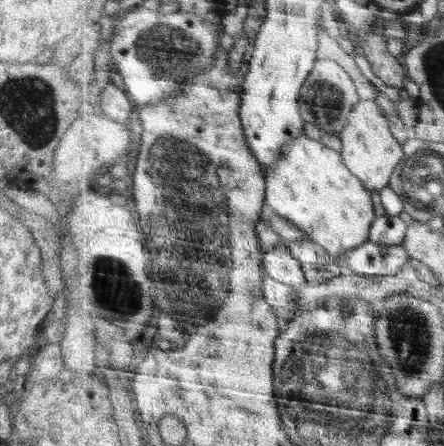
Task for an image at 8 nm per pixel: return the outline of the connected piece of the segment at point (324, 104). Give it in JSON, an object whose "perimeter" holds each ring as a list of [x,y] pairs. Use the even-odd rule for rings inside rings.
{"perimeter":[[[318,59],[316,68],[302,89],[300,106],[304,120],[321,126],[330,134],[341,134],[349,123],[351,112],[362,100],[356,81],[343,65],[335,59]]]}

